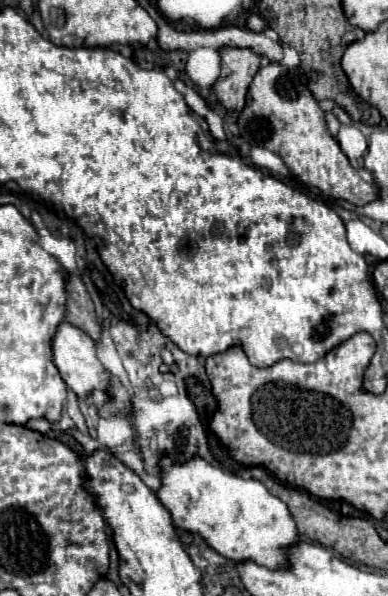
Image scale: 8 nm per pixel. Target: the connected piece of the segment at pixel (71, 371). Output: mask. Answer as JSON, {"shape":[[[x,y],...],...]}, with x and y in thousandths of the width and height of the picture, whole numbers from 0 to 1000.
{"shape":[[[155,542],[139,565],[134,565],[134,606],[144,612],[144,619],[155,622],[155,633],[165,636],[165,643],[201,663],[201,666],[222,666],[227,659],[237,659],[242,653],[263,653],[268,659],[278,656],[278,622],[268,619],[268,612],[258,609],[258,602],[247,599],[247,582],[242,572],[201,549],[180,545],[180,542]]]}

